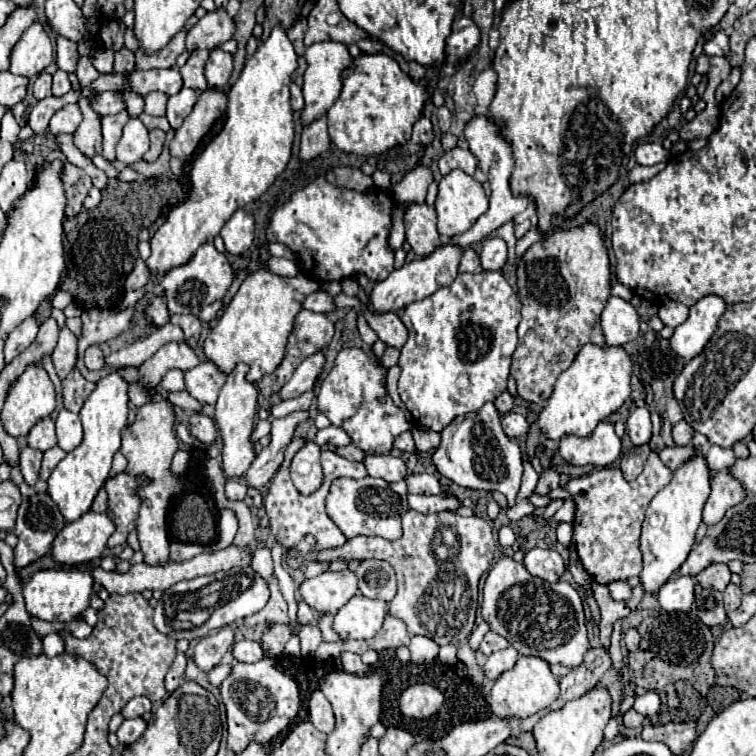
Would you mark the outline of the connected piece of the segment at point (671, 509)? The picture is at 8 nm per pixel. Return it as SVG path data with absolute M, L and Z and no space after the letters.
M695 455L675 471L671 483L663 487L649 503L641 531L643 569L639 573L645 593L657 593L665 585L665 581L685 563L695 543L695 533L701 523L701 511L709 497L709 491L711 485L709 485L709 469L705 457Z

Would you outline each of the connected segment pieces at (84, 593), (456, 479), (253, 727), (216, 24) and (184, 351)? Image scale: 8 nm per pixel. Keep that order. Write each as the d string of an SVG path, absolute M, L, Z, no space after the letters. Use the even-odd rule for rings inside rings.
M47 569L47 571L37 571L23 585L23 597L25 597L27 611L31 613L31 617L43 619L43 621L63 619L63 623L69 623L69 621L83 617L83 611L89 607L93 587L95 587L95 579L91 577L89 571Z
M487 401L479 411L465 413L463 417L455 417L441 431L441 445L433 455L433 463L437 471L451 479L453 483L469 489L481 491L499 491L507 497L509 507L515 503L519 493L523 465L521 465L521 449L515 441L511 441L501 429L501 415L495 403ZM473 457L473 465L471 465Z
M267 657L255 665L233 661L229 677L221 683L221 699L227 711L227 729L229 729L229 749L239 753L249 741L259 741L267 745L283 729L287 729L299 713L299 689L295 681L275 669L275 659Z
M215 9L205 13L189 31L187 31L187 51L195 49L215 49L235 35L235 19L229 17L225 9Z
M167 343L139 367L139 385L145 389L153 389L161 383L163 375L169 369L187 371L193 369L195 365L199 365L199 359L189 345Z

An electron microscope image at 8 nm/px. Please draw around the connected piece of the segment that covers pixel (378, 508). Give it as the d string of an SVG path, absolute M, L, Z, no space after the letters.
M339 477L331 483L325 505L327 505L327 515L333 519L333 523L341 529L341 533L347 539L353 539L357 535L379 535L383 539L393 541L401 537L401 515L409 509L407 485L405 481L387 483L375 477L363 477L363 479Z

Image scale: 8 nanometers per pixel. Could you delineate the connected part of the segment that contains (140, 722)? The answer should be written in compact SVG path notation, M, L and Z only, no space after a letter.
M135 717L135 719L125 719L123 725L117 729L117 737L119 737L119 743L123 745L131 745L135 743L147 729L147 723L143 717Z

